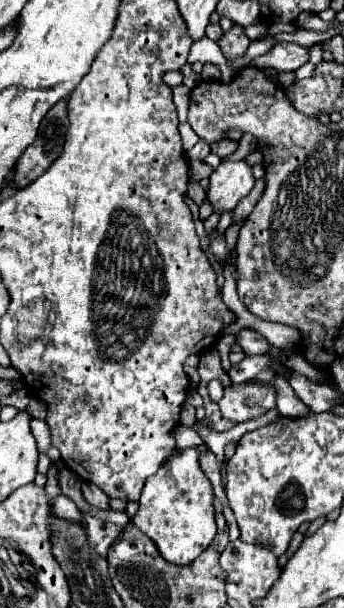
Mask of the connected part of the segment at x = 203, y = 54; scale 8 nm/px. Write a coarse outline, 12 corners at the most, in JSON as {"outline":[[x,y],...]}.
{"outline":[[207,38],[193,42],[187,62],[213,62],[223,84],[235,78],[219,44]]}

